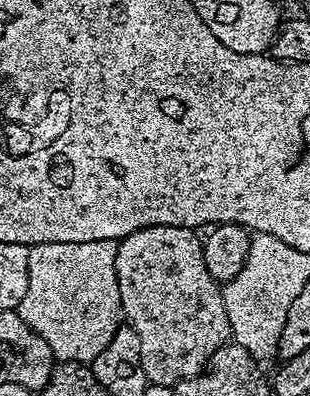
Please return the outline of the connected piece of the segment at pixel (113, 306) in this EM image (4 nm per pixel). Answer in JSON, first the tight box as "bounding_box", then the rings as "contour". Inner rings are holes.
{"bounding_box":[18,239,121,365],"contour":[[[114,239],[105,241],[81,241],[80,243],[36,243],[29,250],[29,289],[18,305],[22,319],[49,345],[59,361],[70,361],[90,365],[93,360],[113,341],[121,326],[121,293],[115,276]]]}

